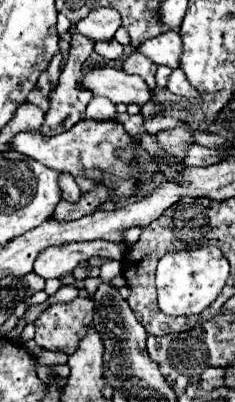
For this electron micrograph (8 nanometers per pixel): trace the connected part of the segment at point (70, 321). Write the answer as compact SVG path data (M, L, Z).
M76 297L70 303L50 305L34 323L34 341L48 351L62 351L72 355L78 349L80 337L88 333L92 325L94 301Z

